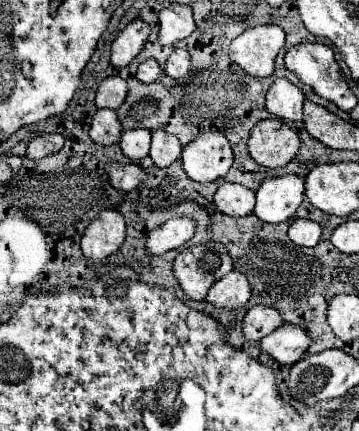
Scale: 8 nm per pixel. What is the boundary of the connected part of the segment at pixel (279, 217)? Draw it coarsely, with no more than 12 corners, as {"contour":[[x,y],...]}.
{"contour":[[304,177],[266,179],[254,215],[266,223],[294,217],[304,199]]}

